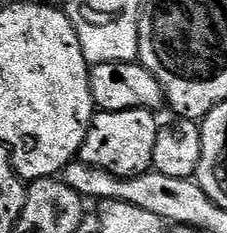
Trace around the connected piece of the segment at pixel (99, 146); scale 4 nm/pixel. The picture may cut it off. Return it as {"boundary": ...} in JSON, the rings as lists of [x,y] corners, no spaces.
{"boundary":[[[135,108],[121,112],[97,111],[80,147],[79,163],[101,168],[121,178],[141,176],[143,172],[152,168],[154,142],[161,129],[161,125],[156,124],[156,115],[157,113],[150,108]]]}

